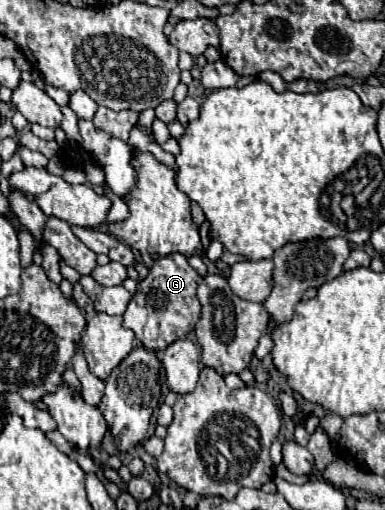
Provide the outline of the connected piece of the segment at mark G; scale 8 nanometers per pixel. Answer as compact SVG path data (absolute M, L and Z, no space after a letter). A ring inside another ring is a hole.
M173 253L157 259L147 279L137 283L137 293L123 315L125 327L135 333L143 347L153 351L163 351L173 341L183 339L195 329L195 323L201 317L201 303L197 299L197 287L201 281L203 275L189 267L185 255Z

